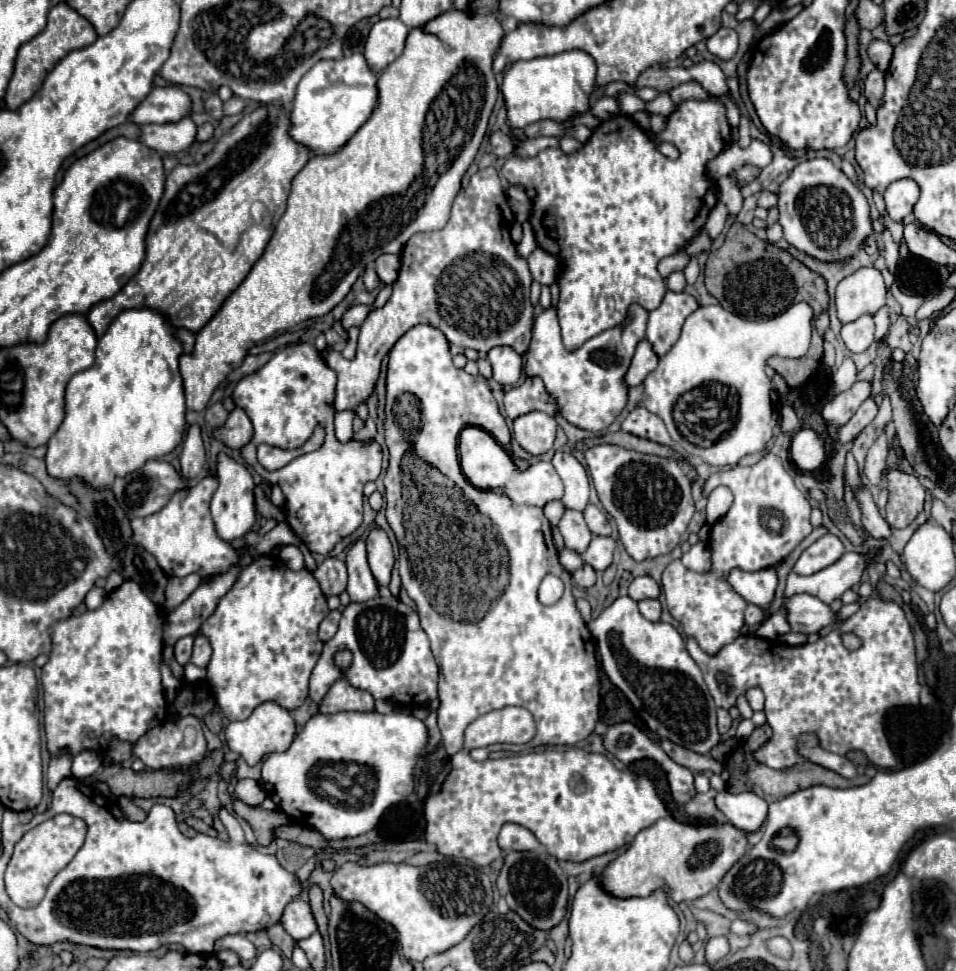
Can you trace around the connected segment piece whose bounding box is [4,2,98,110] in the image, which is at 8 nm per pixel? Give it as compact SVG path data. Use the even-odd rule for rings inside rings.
M56 4L50 12L48 12L48 24L46 28L34 36L30 42L26 42L24 46L20 46L18 56L16 56L16 66L14 66L14 74L10 78L4 102L8 110L18 110L20 104L24 104L26 100L30 100L34 96L34 92L40 88L44 76L56 66L58 60L62 60L68 52L78 50L78 48L86 48L96 40L96 32L92 28L92 24L82 18L76 10L72 10L68 4Z

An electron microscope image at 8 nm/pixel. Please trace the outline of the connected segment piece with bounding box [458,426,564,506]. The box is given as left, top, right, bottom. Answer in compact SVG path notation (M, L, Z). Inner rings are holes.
M476 426L464 428L460 434L458 452L460 452L462 472L476 488L482 488L482 490L504 488L510 500L514 500L516 504L530 504L530 506L546 506L550 500L560 500L564 496L564 484L558 478L552 464L538 462L538 464L532 464L526 472L518 472L512 464L512 458L506 454L506 450L482 428L476 428Z

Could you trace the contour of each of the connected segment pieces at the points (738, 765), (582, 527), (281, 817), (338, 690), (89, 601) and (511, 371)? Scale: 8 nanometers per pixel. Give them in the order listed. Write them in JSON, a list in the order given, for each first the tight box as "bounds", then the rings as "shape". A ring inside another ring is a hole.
[{"bounds":[724,724,870,804],"shape":[[[768,724],[764,726],[758,726],[754,728],[752,736],[748,740],[744,740],[740,744],[740,748],[724,762],[726,770],[730,772],[730,780],[728,780],[728,790],[730,792],[754,792],[758,794],[760,798],[764,798],[768,804],[776,802],[776,800],[782,800],[784,796],[790,796],[792,792],[796,790],[802,790],[802,788],[808,788],[808,786],[816,786],[816,784],[824,784],[824,786],[832,786],[832,788],[850,788],[850,786],[862,786],[866,784],[870,778],[868,776],[856,776],[852,780],[824,768],[824,766],[818,766],[814,762],[802,762],[794,768],[788,768],[788,770],[772,770],[772,768],[766,768],[764,764],[758,764],[750,752],[754,752],[754,748],[760,746],[760,742],[764,742],[764,738],[768,740],[772,736],[772,730]]]},{"bounds":[558,510,592,554],"shape":[[[566,510],[560,524],[558,524],[558,528],[564,536],[566,548],[582,554],[586,550],[586,546],[590,544],[592,532],[588,530],[584,514],[580,510]]]},{"bounds":[234,800,292,846],"shape":[[[242,800],[234,802],[234,812],[248,820],[258,838],[258,844],[262,846],[268,846],[272,842],[274,828],[292,824],[292,820],[282,810],[264,810],[262,806],[248,806]]]},{"bounds":[318,680,374,714],"shape":[[[338,680],[328,694],[322,698],[318,712],[320,714],[332,714],[342,710],[358,710],[358,712],[372,712],[374,710],[374,698],[368,692],[362,692],[354,686],[350,686],[344,680]]]},{"bounds":[84,586,106,610],"shape":[[[94,586],[88,594],[86,594],[86,600],[84,600],[84,604],[90,608],[90,610],[94,610],[94,608],[98,608],[102,602],[104,602],[104,596],[106,596],[106,592],[104,592],[104,588],[98,588],[98,586]]]},{"bounds":[488,346,522,384],"shape":[[[496,346],[488,352],[488,362],[494,370],[494,380],[500,384],[514,384],[522,372],[522,356],[510,346]]]}]

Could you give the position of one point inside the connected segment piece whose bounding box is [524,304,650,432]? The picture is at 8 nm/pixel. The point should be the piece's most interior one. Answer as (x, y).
(588, 382)

